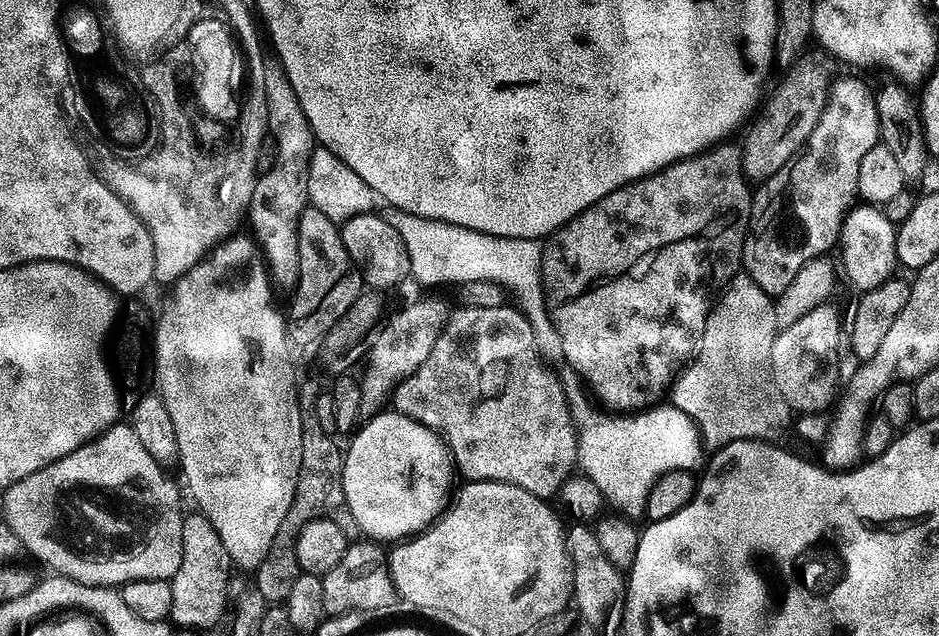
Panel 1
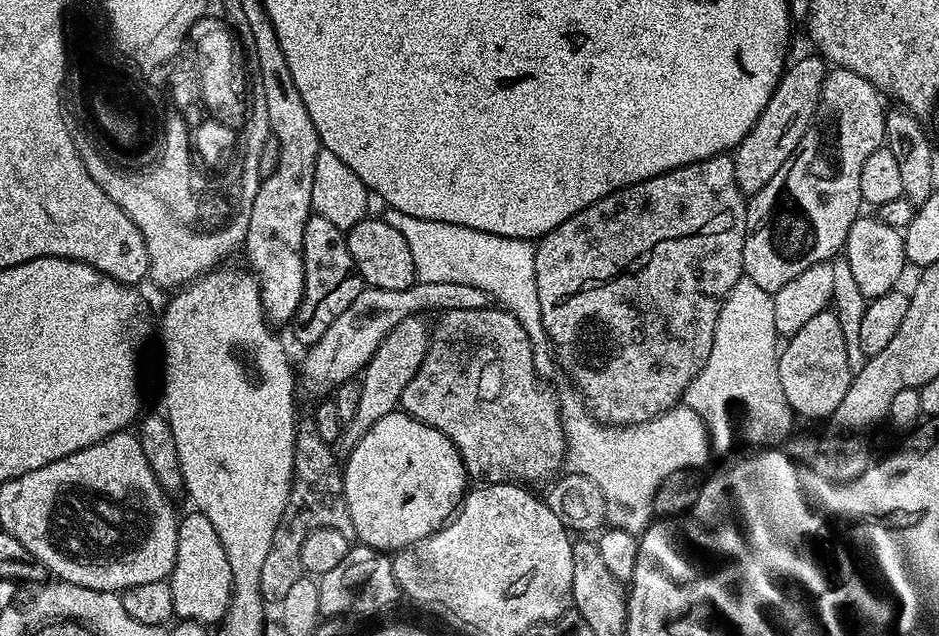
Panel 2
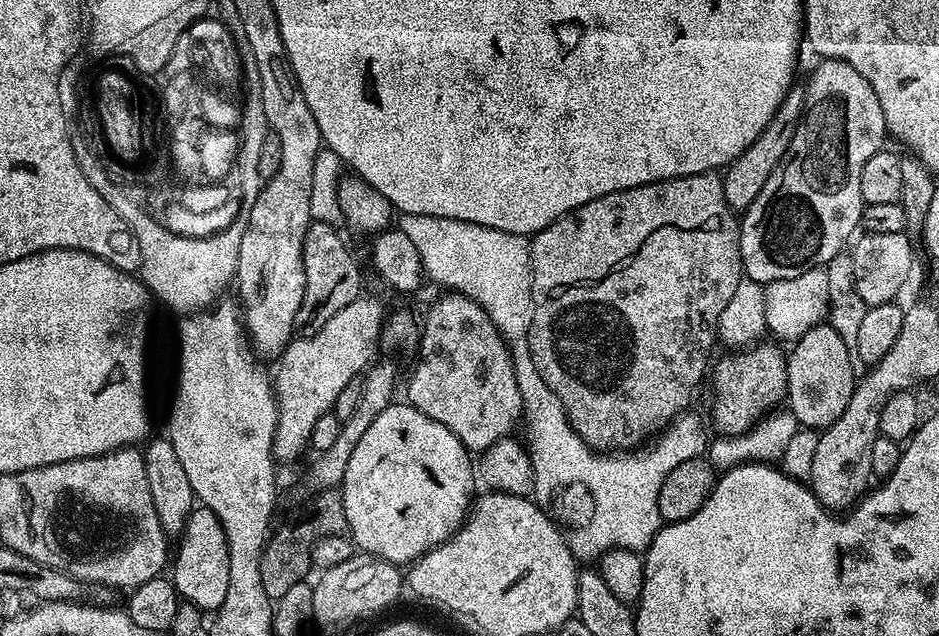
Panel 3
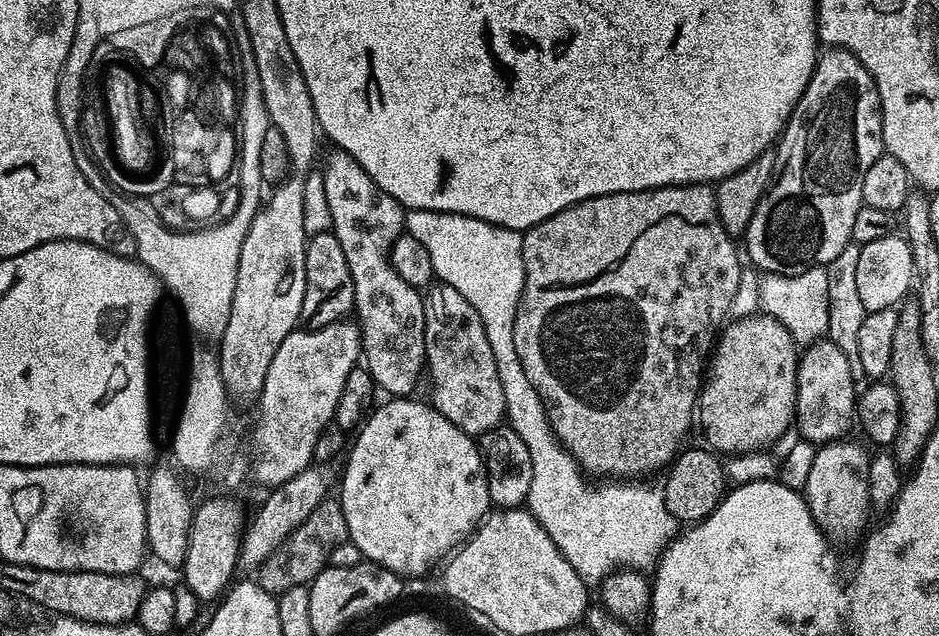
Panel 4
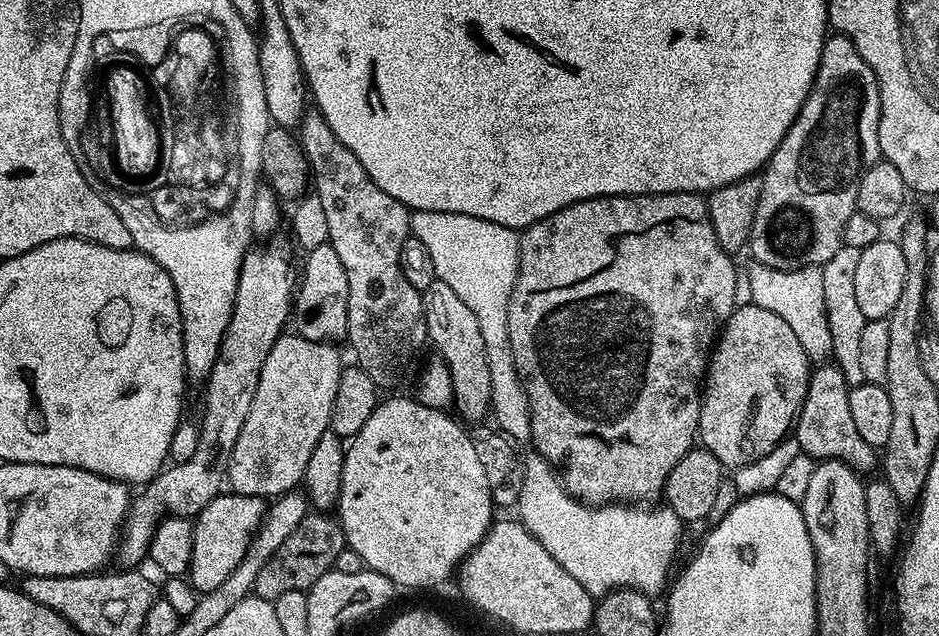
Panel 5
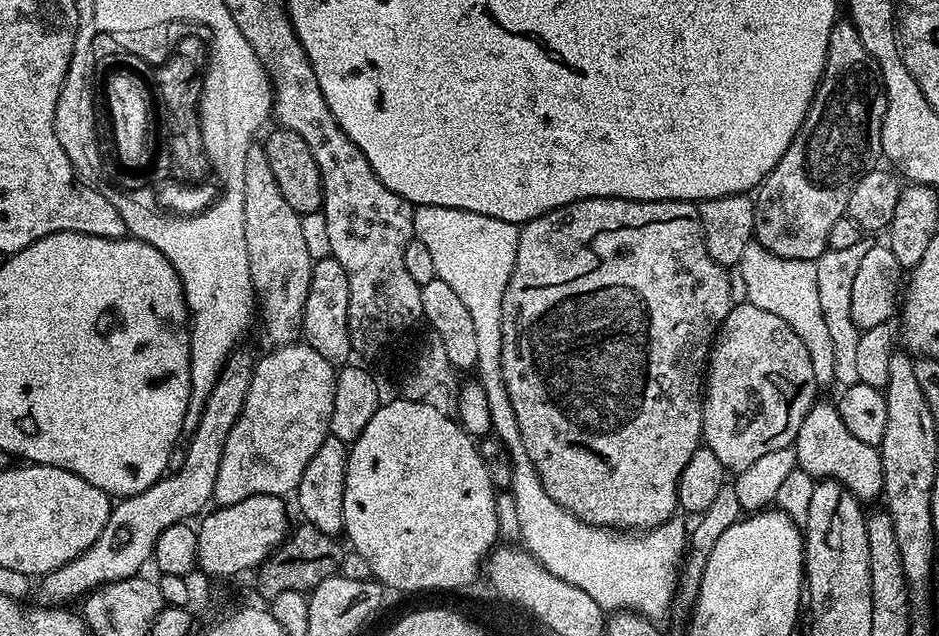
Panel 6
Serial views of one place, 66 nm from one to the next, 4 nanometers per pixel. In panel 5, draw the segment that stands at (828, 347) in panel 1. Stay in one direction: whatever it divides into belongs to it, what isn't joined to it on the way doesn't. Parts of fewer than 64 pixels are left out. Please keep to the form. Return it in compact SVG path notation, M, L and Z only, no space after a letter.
M824 362L811 369L809 388L795 422L794 444L803 455L810 456L817 462L841 460L856 472L866 474L875 464L877 467L878 452L866 443L854 426L854 417L850 415L849 387L835 362Z

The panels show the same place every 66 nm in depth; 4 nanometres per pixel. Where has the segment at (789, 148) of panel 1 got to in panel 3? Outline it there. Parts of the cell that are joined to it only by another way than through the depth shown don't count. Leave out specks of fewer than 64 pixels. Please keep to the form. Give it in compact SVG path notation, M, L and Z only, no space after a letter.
M793 86L784 94L784 101L777 104L774 118L768 120L768 124L758 134L758 138L750 145L742 155L737 158L733 164L723 169L722 179L724 181L724 193L726 202L731 206L732 211L737 214L747 212L748 207L762 194L762 186L766 186L766 178L782 162L786 150L796 133L796 127L800 124L800 118L804 115L804 95L805 89L799 86Z

